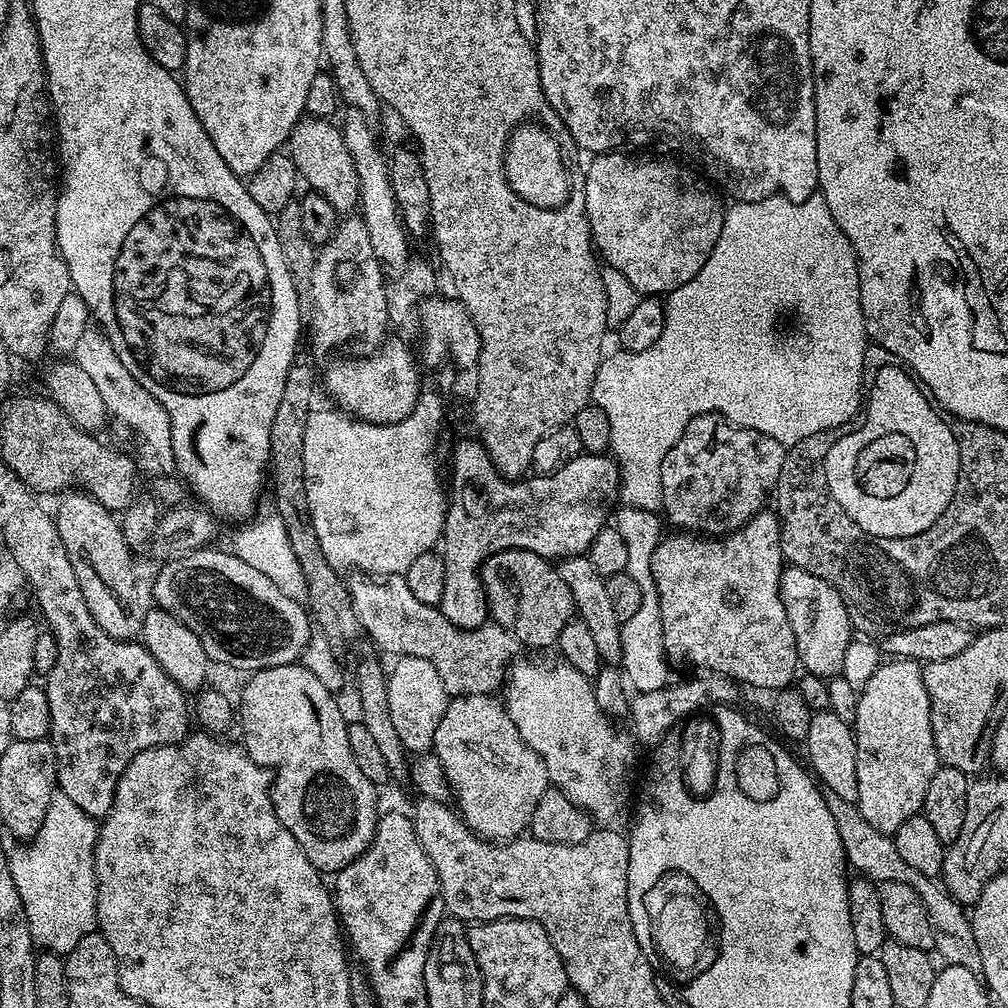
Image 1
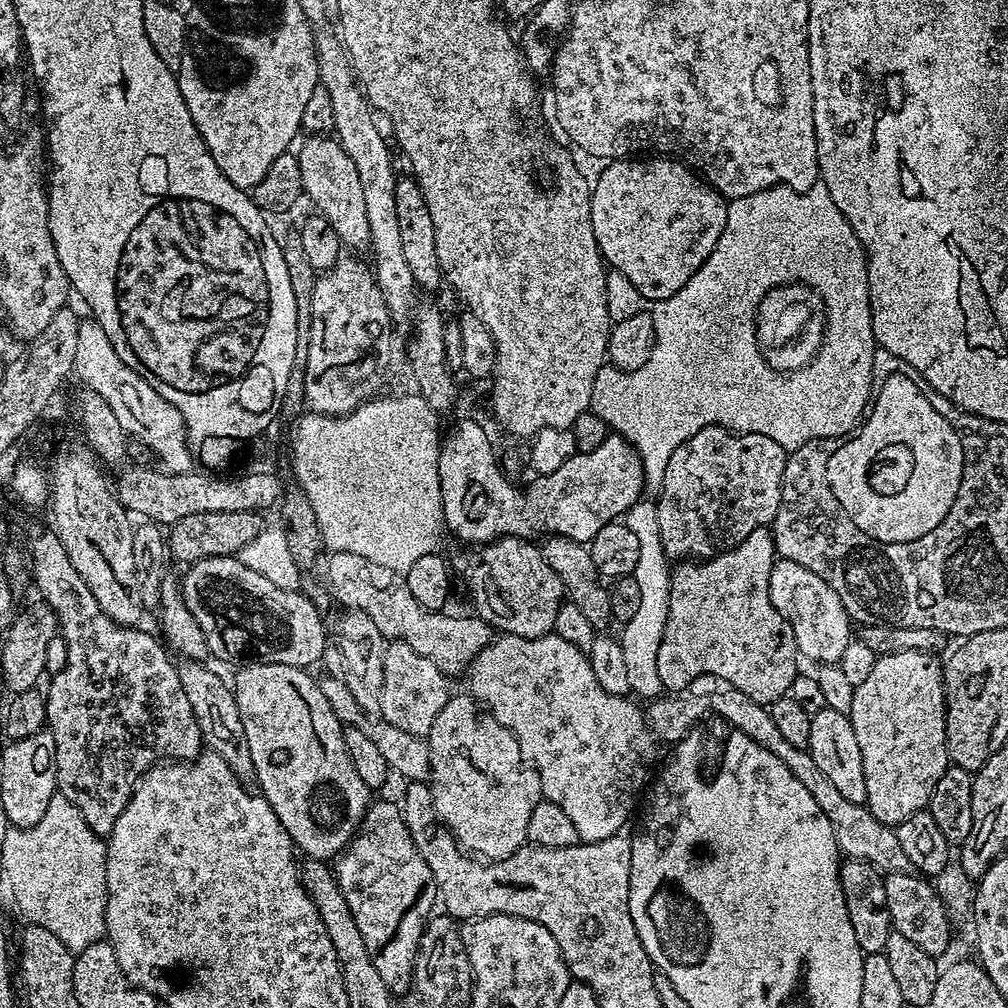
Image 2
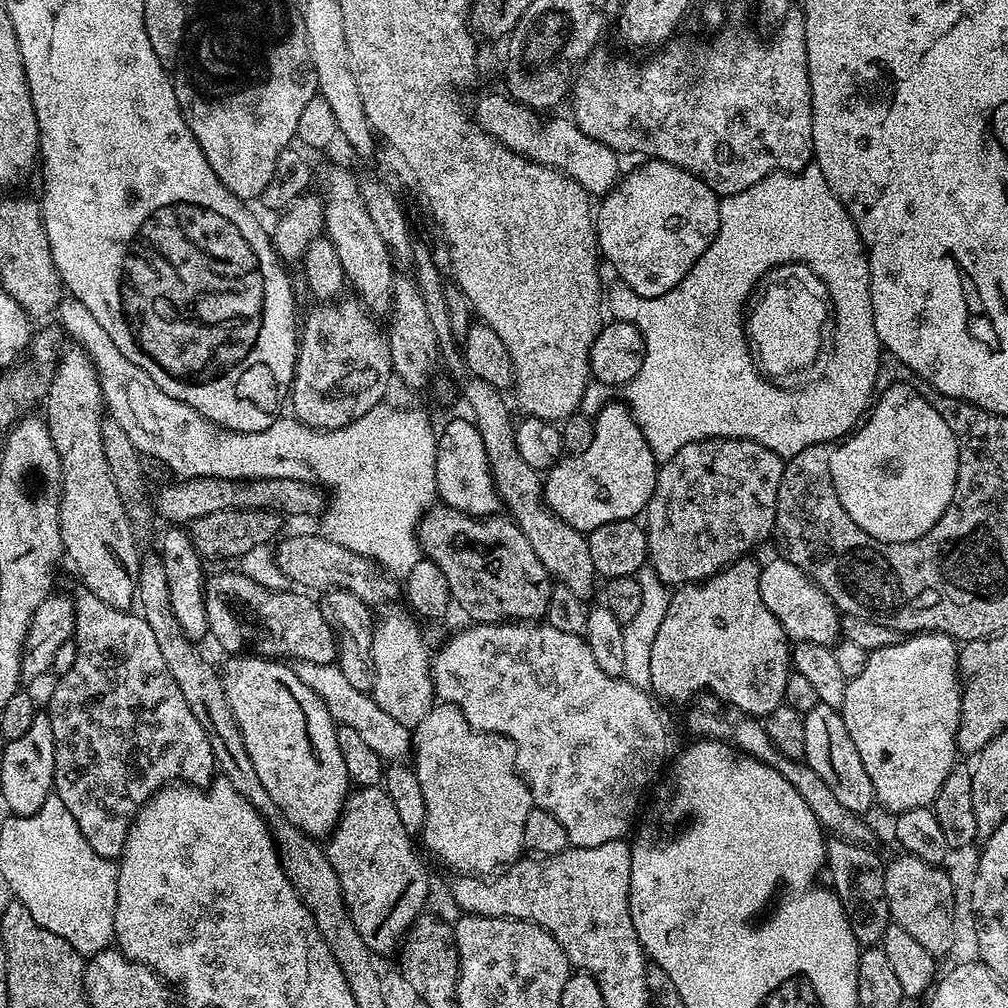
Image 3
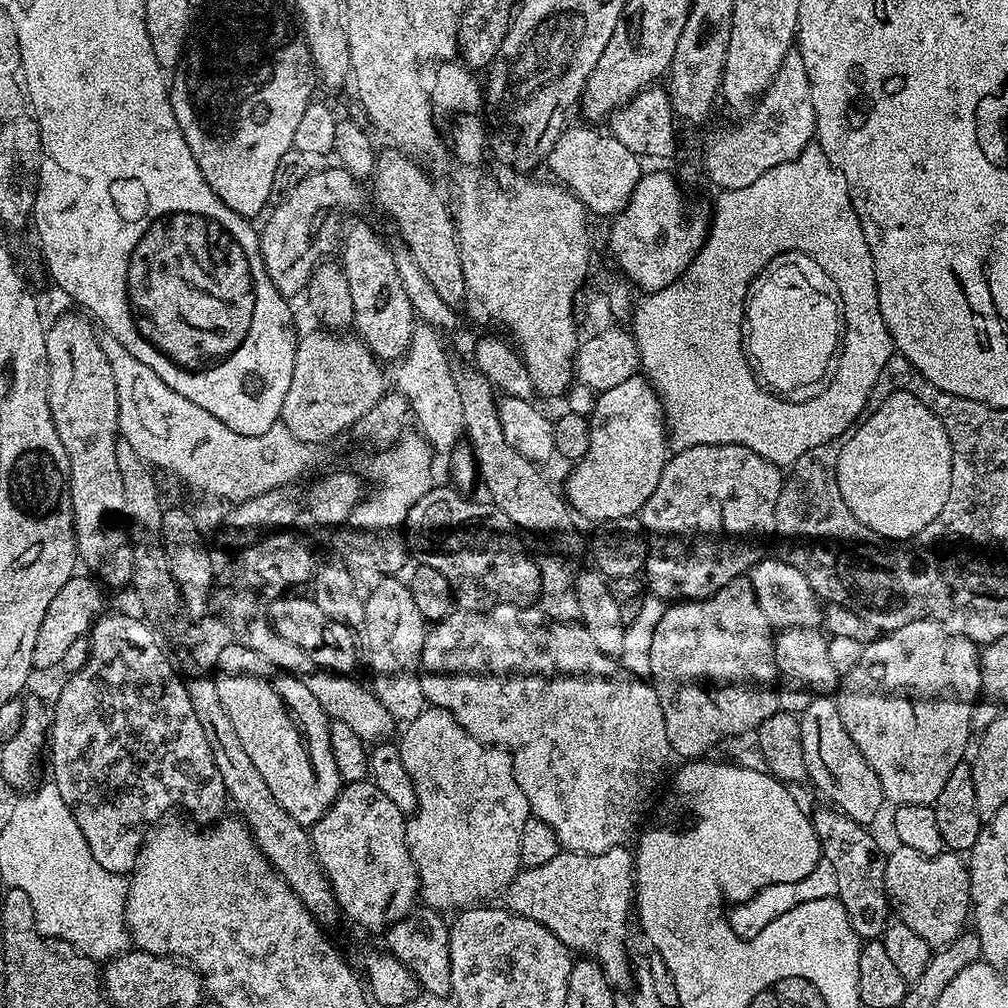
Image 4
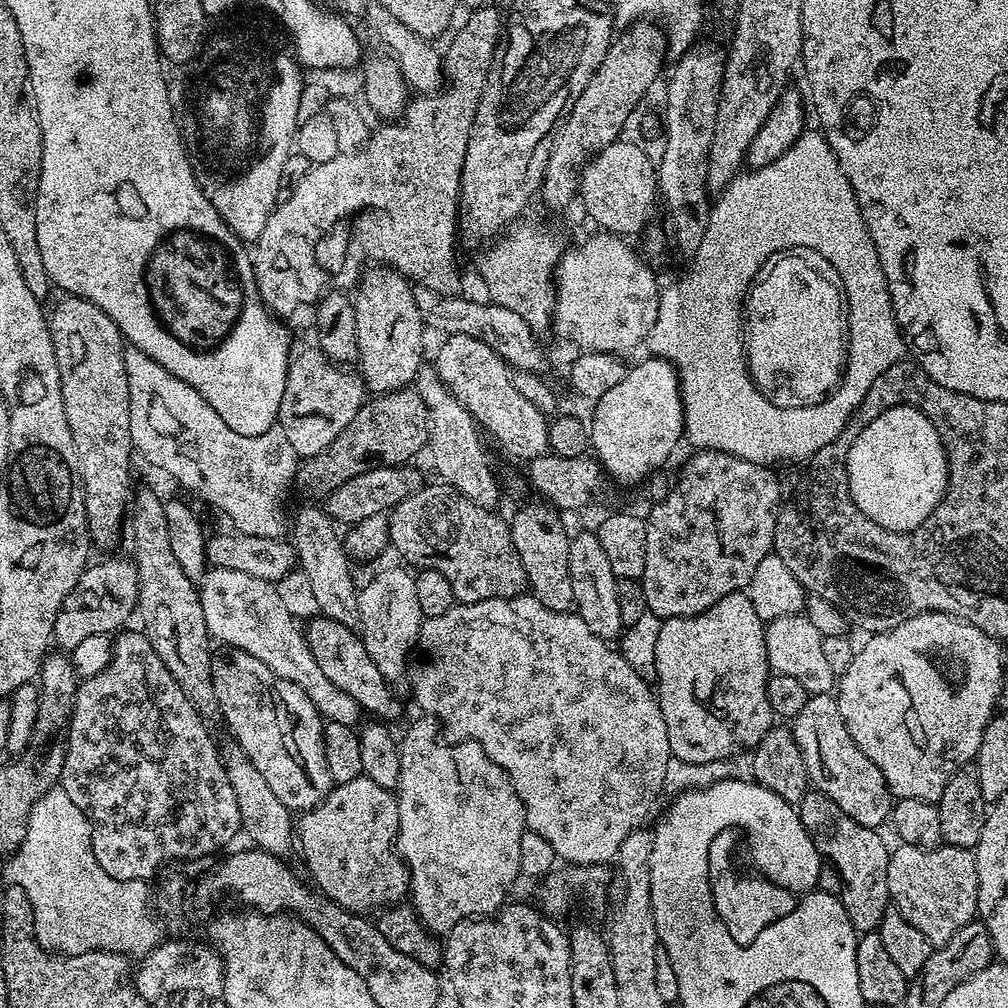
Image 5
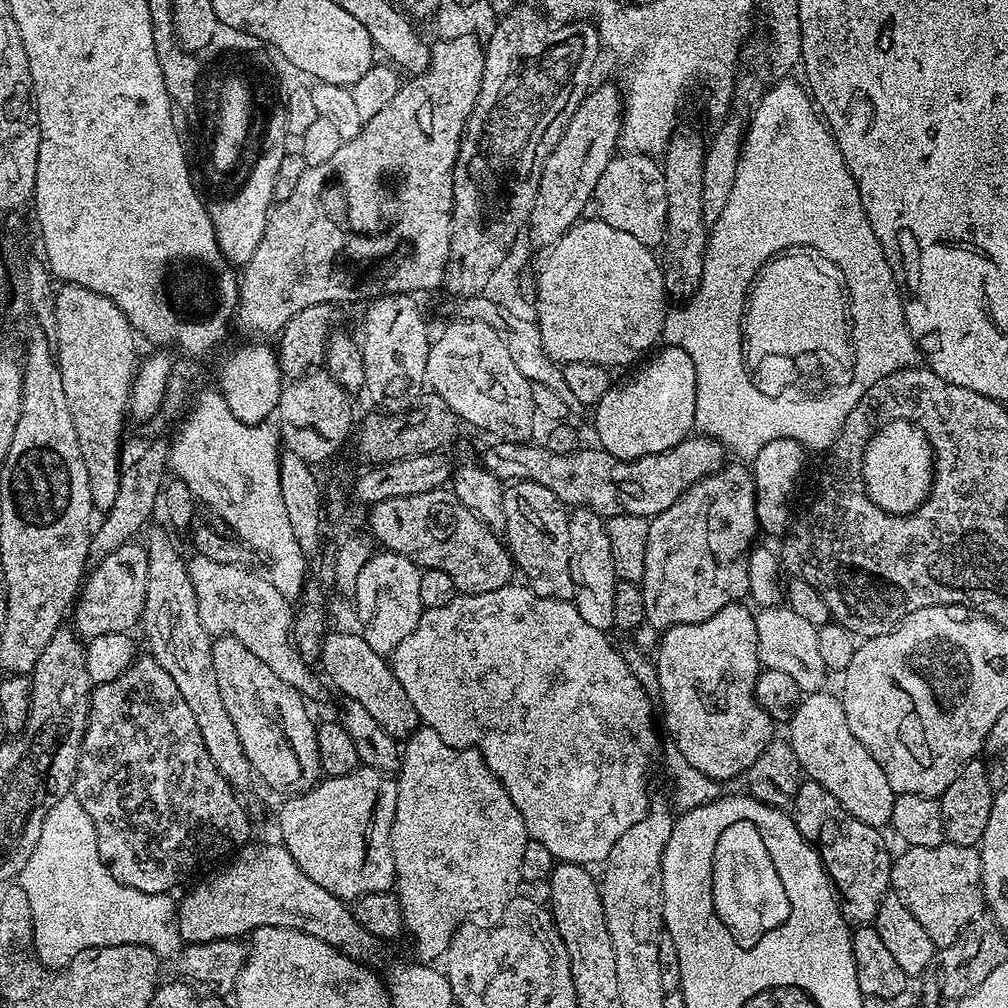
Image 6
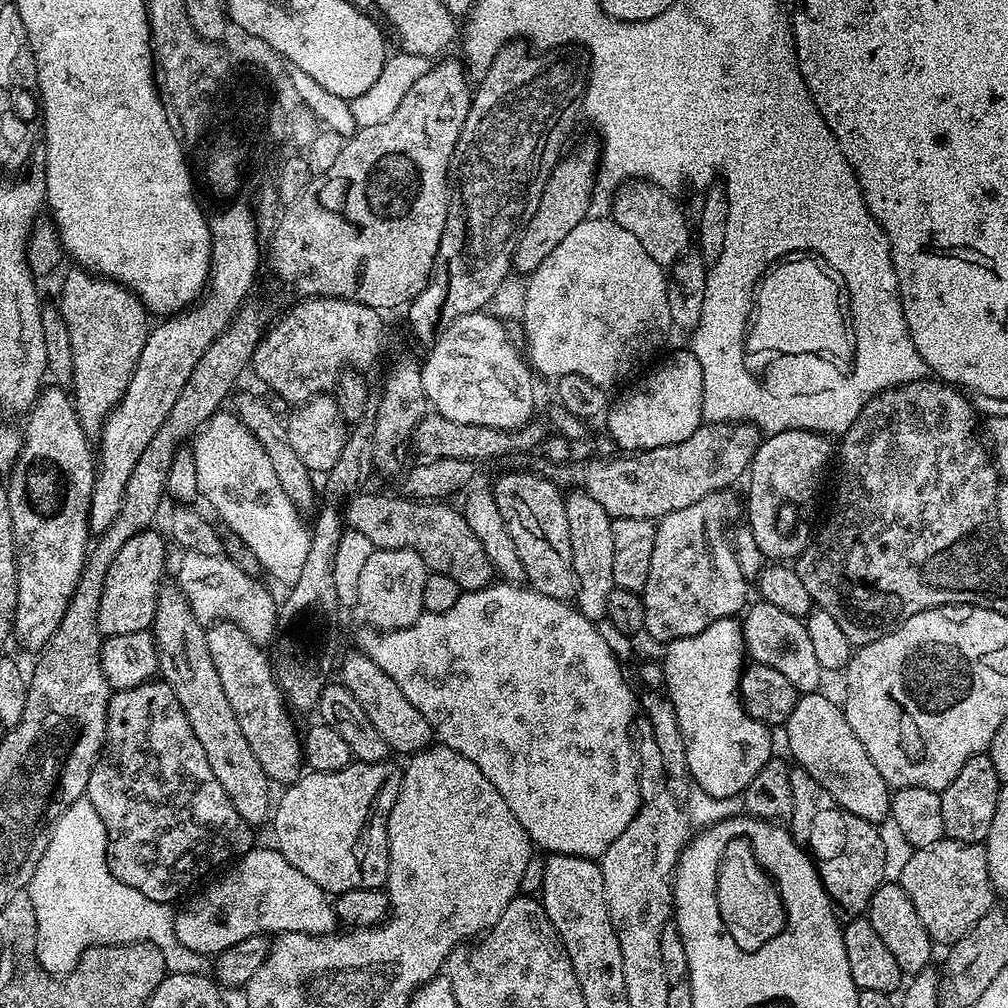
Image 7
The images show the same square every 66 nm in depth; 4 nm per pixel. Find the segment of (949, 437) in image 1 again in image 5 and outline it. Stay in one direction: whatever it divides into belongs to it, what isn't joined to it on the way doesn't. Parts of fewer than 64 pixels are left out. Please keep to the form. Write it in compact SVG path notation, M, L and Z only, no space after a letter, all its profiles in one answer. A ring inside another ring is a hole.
M900 402L898 410L884 414L872 426L858 426L854 438L860 440L850 454L850 472L846 464L840 478L834 476L834 470L822 470L822 482L842 488L842 492L834 492L840 506L846 508L848 502L848 508L852 506L858 514L878 520L888 528L912 528L932 510L942 484L946 490L948 458L942 458L936 428L930 428L920 410L926 408L914 402Z

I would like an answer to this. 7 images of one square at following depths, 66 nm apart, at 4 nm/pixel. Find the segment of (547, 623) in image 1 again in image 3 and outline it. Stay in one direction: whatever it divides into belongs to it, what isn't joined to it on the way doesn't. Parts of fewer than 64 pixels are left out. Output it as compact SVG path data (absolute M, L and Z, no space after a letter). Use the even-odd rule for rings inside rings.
M443 502L433 503L432 507L428 509L427 512L424 513L424 517L420 519L420 526L418 529L418 535L420 538L420 551L423 553L427 559L432 560L434 562L434 566L438 566L438 570L442 570L442 574L446 574L446 583L450 586L450 594L452 595L453 605L458 609L461 608L462 611L465 612L466 615L469 616L469 621L472 622L536 622L541 618L547 617L548 614L548 603L550 602L550 594L552 593L552 585L554 583L553 577L546 570L546 566L542 566L542 562L538 562L538 554L534 554L534 549L531 548L530 542L526 538L526 534L522 534L522 530L517 526L516 521L511 518L505 518L500 514L493 514L487 518L481 518L479 516L470 516L466 512L459 512L458 510L454 510L449 506L449 504L445 504Z

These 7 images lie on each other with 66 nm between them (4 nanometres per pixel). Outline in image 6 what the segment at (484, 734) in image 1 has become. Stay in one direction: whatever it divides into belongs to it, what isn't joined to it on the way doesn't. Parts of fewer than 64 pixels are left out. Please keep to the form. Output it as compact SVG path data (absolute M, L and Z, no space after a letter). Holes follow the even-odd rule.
M423 726L417 728L403 745L396 789L398 790L398 802L396 803L396 817L392 823L392 857L396 871L394 892L398 897L400 912L404 916L407 935L412 935L412 944L416 947L417 954L420 955L417 957L424 962L436 962L436 959L439 961L447 953L450 942L458 929L476 918L472 916L485 912L490 918L489 921L499 920L508 903L517 895L516 887L521 887L520 867L523 865L522 858L530 837L526 830L526 822L522 822L522 814L518 814L518 806L514 806L514 802L510 802L510 794L506 794L502 782L492 773L490 766L486 766L482 754L475 748L446 746L446 742L442 742L442 738L438 738L438 734L434 734L434 730L429 728Z

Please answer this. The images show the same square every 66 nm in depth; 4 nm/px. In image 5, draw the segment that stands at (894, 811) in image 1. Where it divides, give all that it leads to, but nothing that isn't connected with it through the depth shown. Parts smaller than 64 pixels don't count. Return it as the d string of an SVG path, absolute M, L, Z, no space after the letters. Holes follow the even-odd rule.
M923 612L914 618L906 618L898 626L894 626L885 632L878 632L867 637L868 641L857 647L854 662L850 662L850 670L838 677L838 691L835 693L836 705L842 714L842 722L846 722L846 730L850 730L850 738L882 770L882 778L886 778L886 786L892 791L896 800L906 798L918 798L919 800L939 801L942 790L946 790L946 782L950 782L952 775L957 770L971 765L975 761L982 734L986 726L991 722L997 711L996 699L1000 696L1000 687L1004 684L1004 656L1000 653L1001 641L995 636L987 636L978 626L952 616L949 612Z

